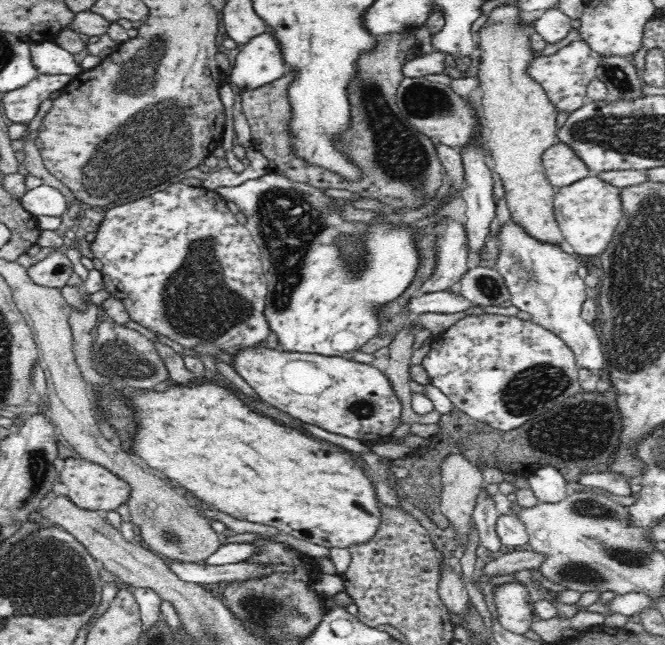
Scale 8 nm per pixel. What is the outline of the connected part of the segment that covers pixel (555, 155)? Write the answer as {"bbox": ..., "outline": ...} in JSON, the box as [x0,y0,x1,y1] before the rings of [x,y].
{"bbox":[541,141,593,188],"outline":[[[558,141],[554,146],[550,146],[541,159],[545,176],[555,188],[568,186],[593,173],[563,142]]]}

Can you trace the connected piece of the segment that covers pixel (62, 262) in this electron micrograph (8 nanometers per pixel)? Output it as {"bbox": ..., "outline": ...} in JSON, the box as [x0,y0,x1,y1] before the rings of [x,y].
{"bbox":[27,248,72,289],"outline":[[[55,248],[46,258],[27,268],[28,276],[36,284],[57,289],[69,284],[72,272],[71,260],[60,248]]]}

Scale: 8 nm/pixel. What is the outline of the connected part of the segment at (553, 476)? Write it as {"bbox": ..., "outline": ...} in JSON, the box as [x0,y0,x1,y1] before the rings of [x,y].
{"bbox":[527,467,569,503],"outline":[[[540,467],[527,480],[529,488],[540,503],[561,502],[569,496],[566,478],[554,467]]]}

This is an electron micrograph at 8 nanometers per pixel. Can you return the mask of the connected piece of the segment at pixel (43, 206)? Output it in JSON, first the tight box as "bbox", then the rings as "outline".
{"bbox":[20,184,69,216],"outline":[[[44,184],[26,191],[20,199],[24,209],[36,216],[62,216],[69,206],[58,189]]]}

